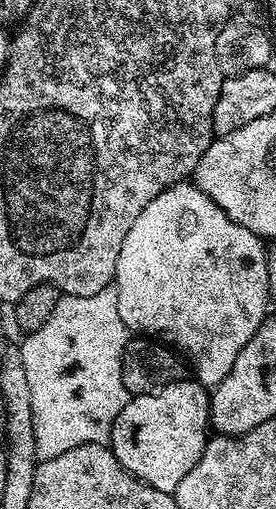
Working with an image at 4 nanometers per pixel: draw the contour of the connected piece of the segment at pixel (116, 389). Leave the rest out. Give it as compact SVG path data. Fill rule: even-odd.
M116 287L90 296L62 295L43 326L24 339L19 351L31 390L38 457L50 460L75 450L75 446L105 444L115 418L131 399L121 373L123 350L129 345L131 333L119 318Z

